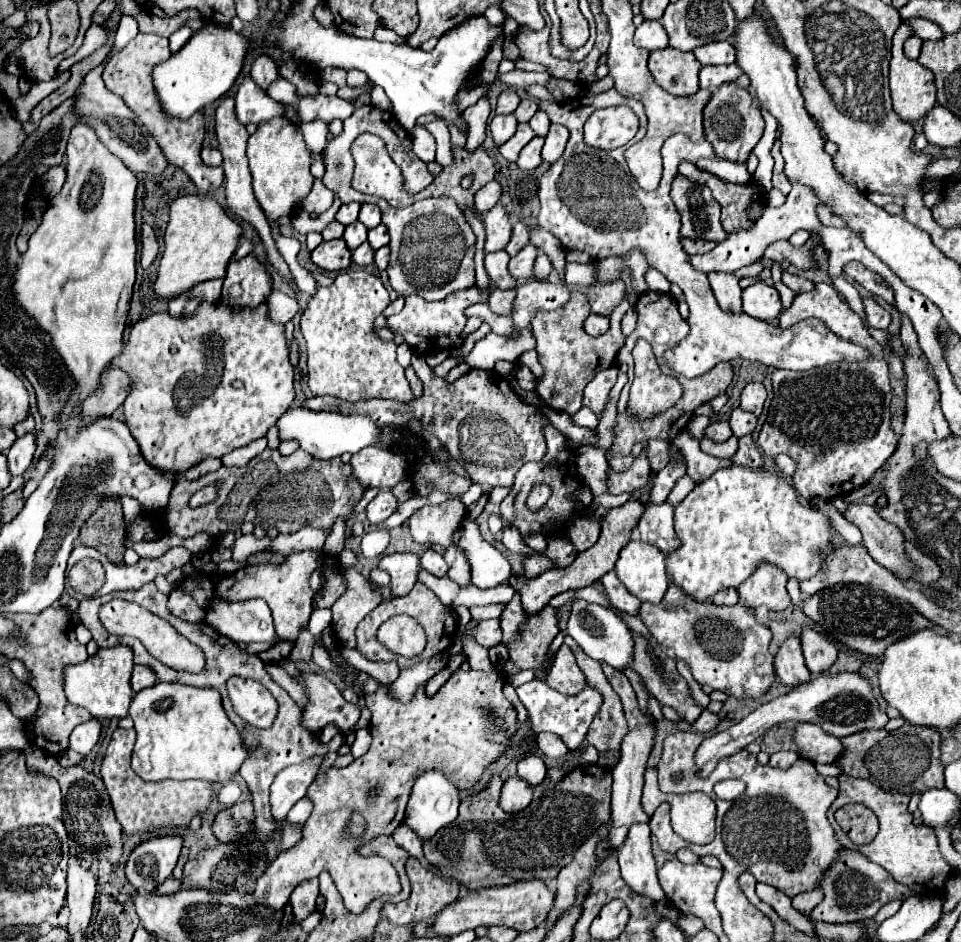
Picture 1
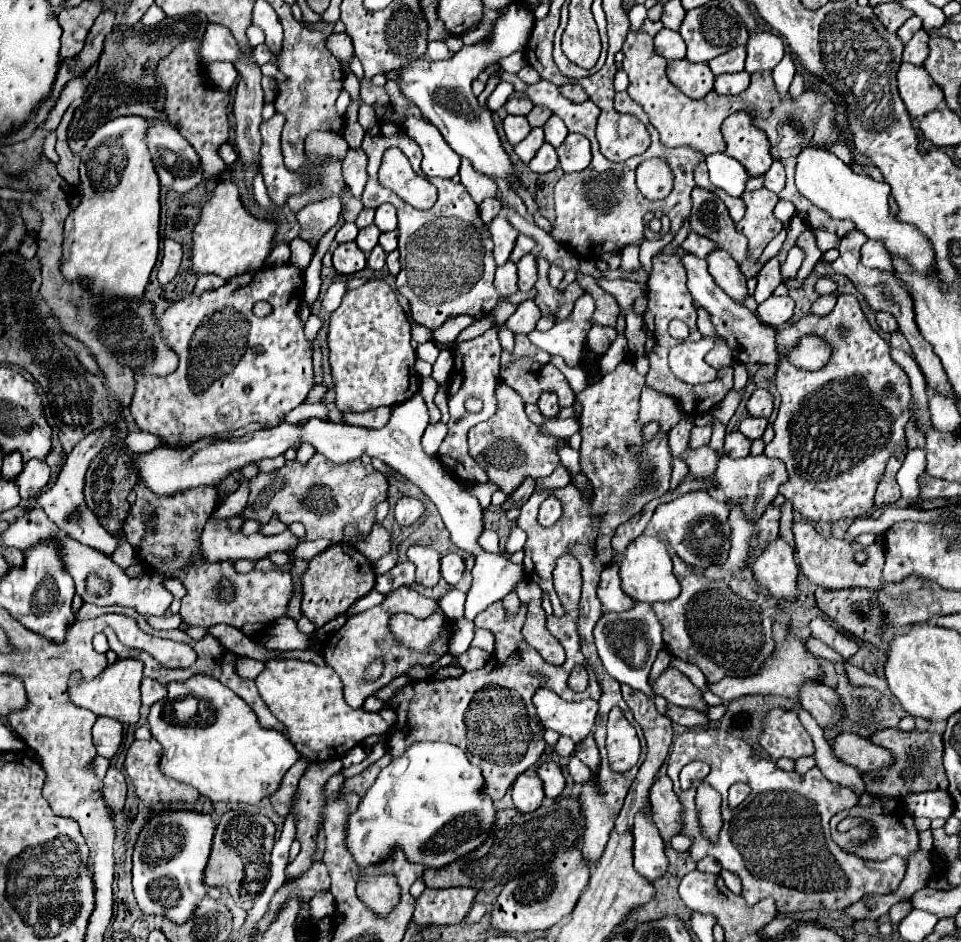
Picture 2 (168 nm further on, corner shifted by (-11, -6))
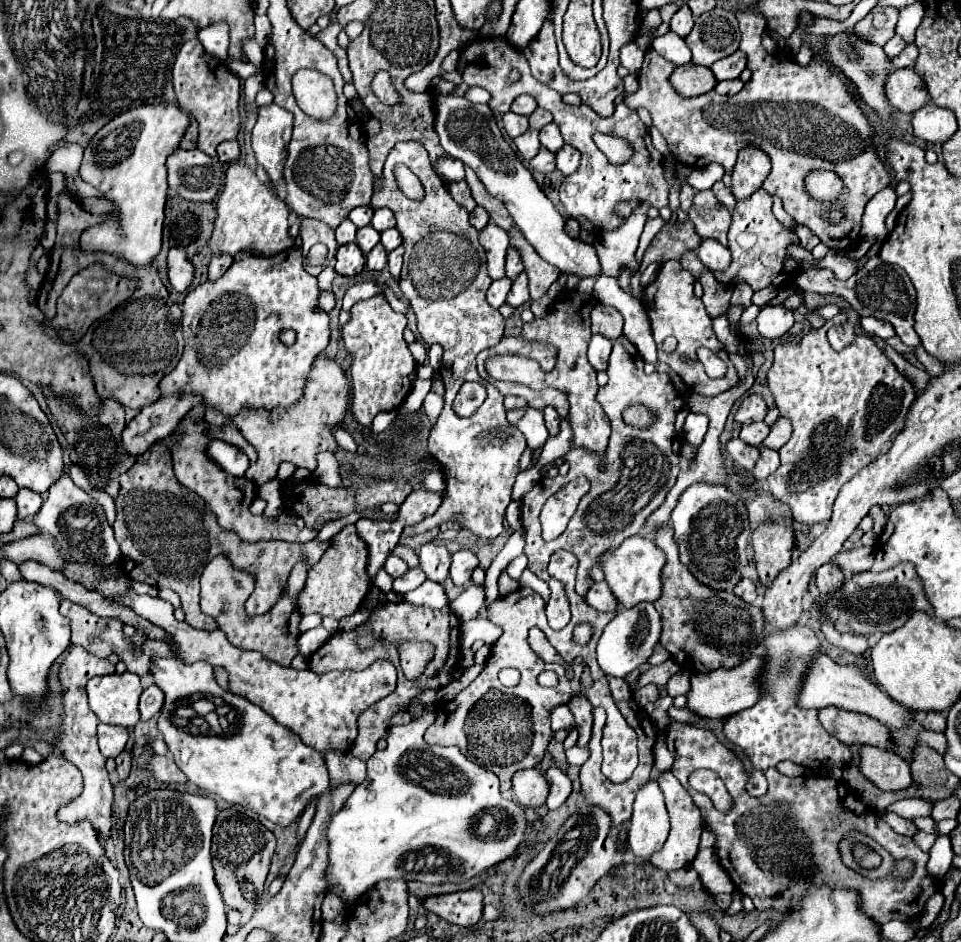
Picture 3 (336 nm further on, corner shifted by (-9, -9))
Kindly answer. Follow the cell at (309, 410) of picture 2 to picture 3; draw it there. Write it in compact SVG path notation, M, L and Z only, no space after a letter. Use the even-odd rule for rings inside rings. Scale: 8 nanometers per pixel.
M331 427L331 433L333 433L333 437L335 437L335 441L339 443L339 447L341 449L345 449L345 451L351 451L351 453L357 453L357 443L353 441L353 437L343 429L343 427Z

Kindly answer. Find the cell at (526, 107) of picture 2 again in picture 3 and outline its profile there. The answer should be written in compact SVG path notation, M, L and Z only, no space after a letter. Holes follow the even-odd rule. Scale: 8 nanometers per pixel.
M521 95L519 99L515 99L515 101L513 101L511 111L513 111L513 113L517 113L517 115L529 115L535 107L537 107L537 103L535 103L535 99L533 99L533 97Z

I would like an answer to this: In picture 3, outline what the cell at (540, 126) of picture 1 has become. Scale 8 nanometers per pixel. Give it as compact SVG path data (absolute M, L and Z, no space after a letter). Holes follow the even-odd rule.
M549 123L545 129L541 129L541 145L553 153L557 153L565 145L563 135L555 123Z

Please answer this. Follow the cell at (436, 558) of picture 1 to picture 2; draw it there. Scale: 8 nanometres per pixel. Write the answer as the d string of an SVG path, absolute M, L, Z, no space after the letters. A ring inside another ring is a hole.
M451 552L451 554L443 556L443 560L441 560L441 574L443 574L443 578L445 578L451 586L455 586L455 584L461 580L463 570L465 570L465 560L463 560L459 554Z

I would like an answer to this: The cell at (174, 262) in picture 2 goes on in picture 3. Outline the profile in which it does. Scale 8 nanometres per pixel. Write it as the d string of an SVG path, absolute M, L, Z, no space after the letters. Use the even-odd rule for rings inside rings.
M171 247L167 255L167 277L175 291L185 291L193 279L193 265L181 247Z

